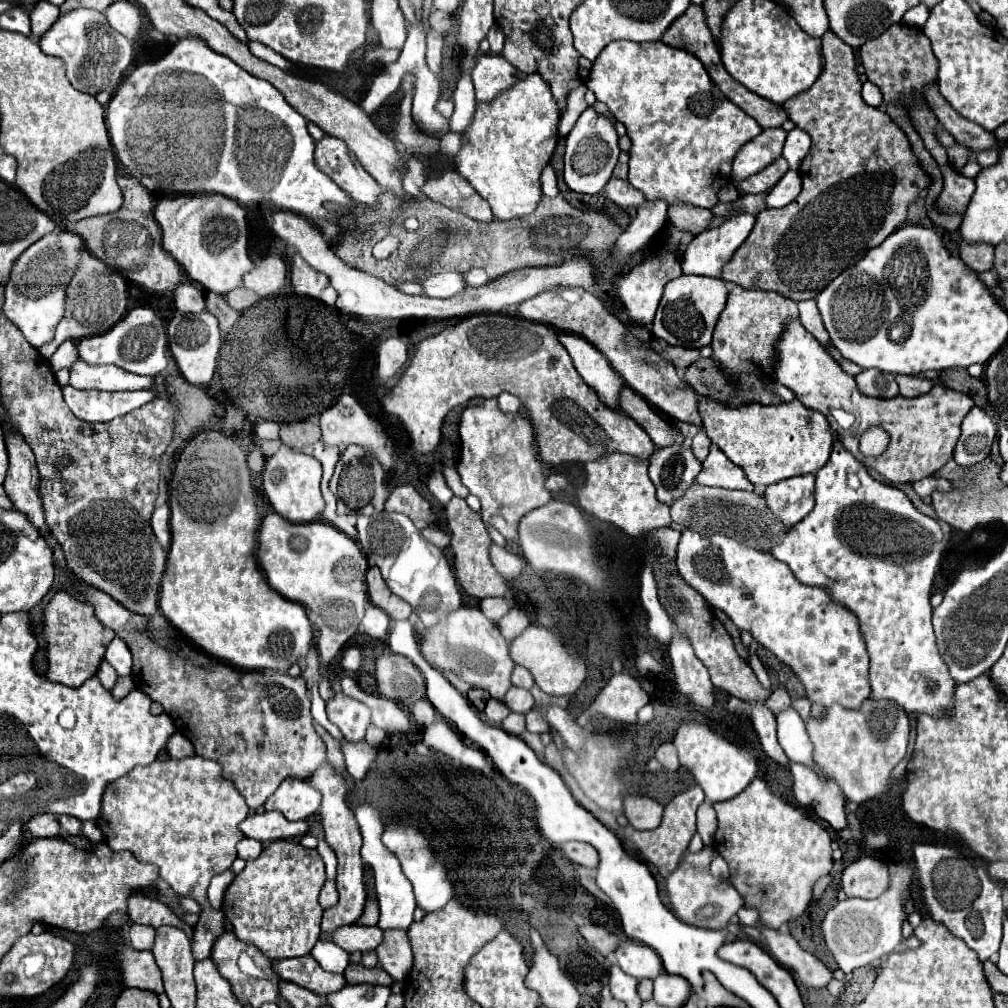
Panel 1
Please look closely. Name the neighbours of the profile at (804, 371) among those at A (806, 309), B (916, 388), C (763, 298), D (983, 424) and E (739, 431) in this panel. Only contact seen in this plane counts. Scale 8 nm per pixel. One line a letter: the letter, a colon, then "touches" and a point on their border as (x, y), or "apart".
A: touches (810, 333)
B: touches (917, 395)
C: touches (776, 343)
D: touches (960, 431)
E: touches (817, 411)

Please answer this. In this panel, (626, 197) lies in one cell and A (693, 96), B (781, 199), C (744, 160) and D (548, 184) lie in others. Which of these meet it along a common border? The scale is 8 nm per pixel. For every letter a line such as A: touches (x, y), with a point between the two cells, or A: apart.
A: touches (637, 189)
B: apart
C: apart
D: apart

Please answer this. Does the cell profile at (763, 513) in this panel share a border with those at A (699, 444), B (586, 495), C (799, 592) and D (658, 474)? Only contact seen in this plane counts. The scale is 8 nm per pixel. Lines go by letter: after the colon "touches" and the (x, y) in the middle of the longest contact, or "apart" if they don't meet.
A: apart
B: touches (670, 514)
C: touches (729, 537)
D: touches (684, 493)

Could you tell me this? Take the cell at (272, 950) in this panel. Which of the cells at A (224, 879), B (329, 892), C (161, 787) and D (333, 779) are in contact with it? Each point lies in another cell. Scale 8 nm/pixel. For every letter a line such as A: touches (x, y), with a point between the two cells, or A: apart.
A: touches (225, 890)
B: touches (318, 897)
C: touches (224, 918)
D: touches (320, 920)

